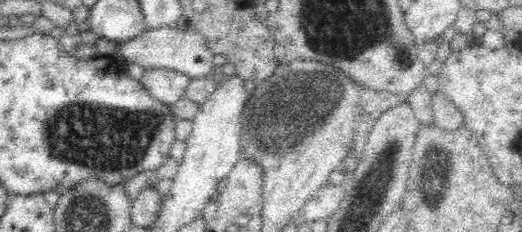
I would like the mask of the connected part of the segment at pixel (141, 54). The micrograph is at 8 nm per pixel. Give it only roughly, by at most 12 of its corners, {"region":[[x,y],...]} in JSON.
{"region":[[162,26],[119,45],[127,64],[213,72],[213,53],[196,32]]}

